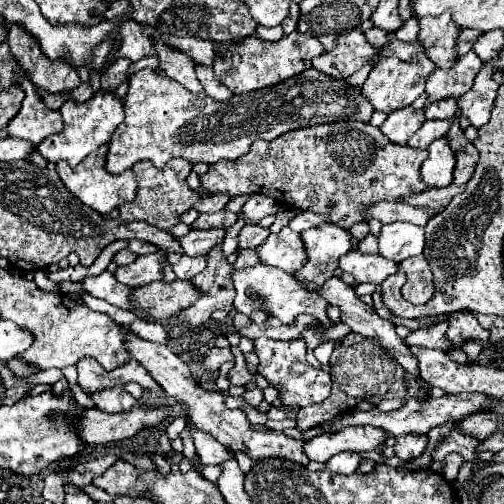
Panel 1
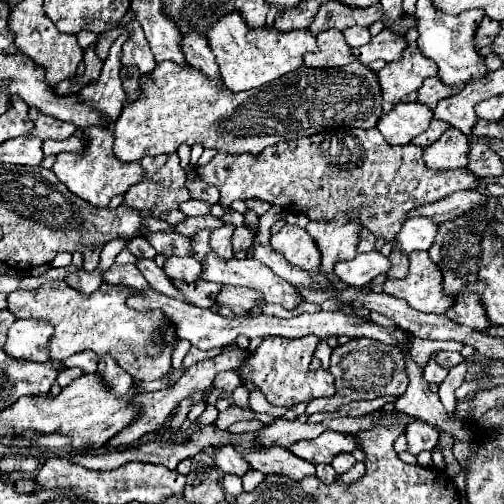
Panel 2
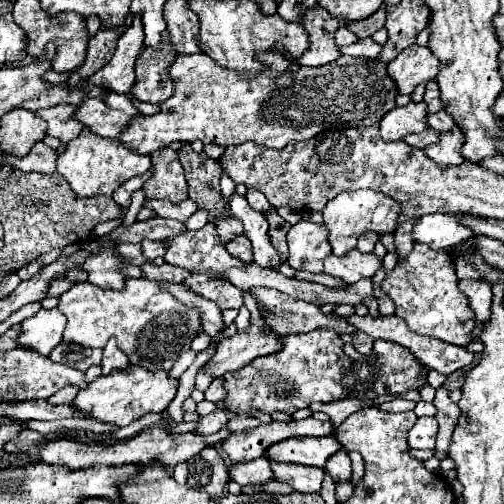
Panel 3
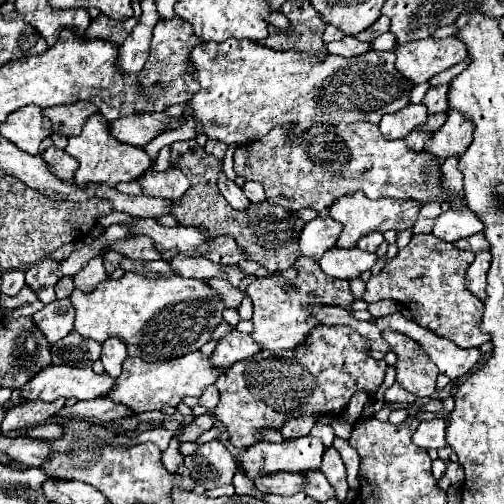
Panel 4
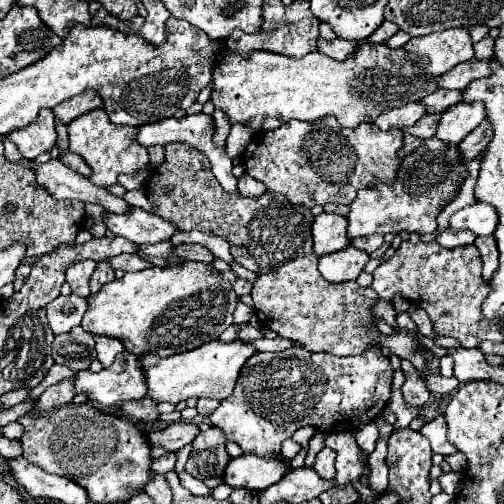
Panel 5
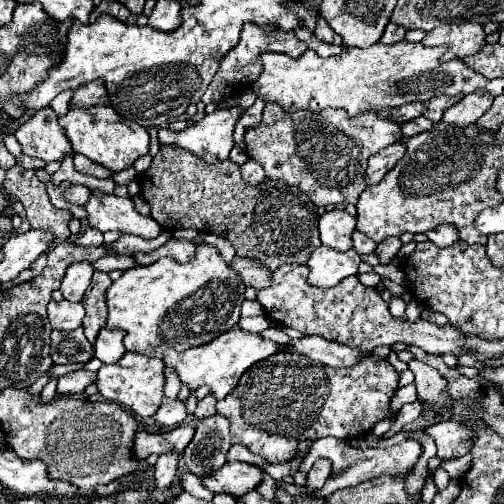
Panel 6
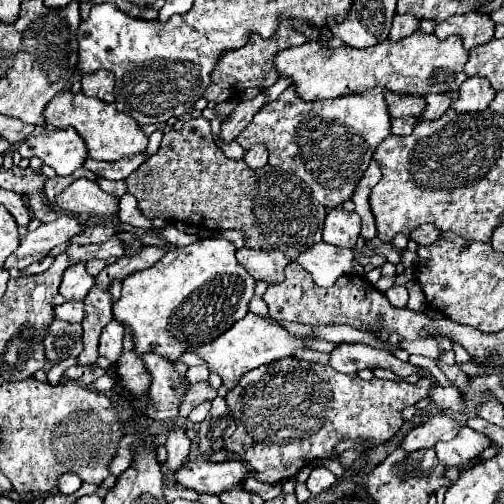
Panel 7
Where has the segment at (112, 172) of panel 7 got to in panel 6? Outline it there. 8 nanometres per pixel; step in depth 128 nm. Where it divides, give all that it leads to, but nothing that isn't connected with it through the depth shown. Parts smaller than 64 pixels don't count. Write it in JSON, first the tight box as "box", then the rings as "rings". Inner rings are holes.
{"box":[74,154,112,178],"rings":[[[80,154],[74,156],[74,166],[78,172],[88,174],[88,176],[96,176],[96,178],[110,178],[112,176],[112,172],[108,172],[104,166],[100,166],[100,164],[96,164],[96,162],[88,160],[86,156],[80,156]]]}

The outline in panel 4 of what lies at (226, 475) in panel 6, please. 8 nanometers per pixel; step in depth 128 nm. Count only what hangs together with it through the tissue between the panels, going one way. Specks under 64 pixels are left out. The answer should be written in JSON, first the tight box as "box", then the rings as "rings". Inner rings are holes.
{"box":[238,436,324,478],"rings":[[[302,436],[302,438],[288,438],[282,442],[258,442],[246,448],[238,454],[238,464],[244,468],[244,472],[254,478],[256,474],[272,474],[272,472],[306,472],[306,470],[318,470],[324,456],[324,444],[314,436]]]}

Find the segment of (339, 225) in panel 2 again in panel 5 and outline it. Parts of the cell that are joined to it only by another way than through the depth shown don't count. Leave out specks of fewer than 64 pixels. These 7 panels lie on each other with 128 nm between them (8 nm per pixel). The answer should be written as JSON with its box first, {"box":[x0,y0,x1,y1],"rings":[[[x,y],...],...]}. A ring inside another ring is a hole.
{"box":[346,138,466,240],"rings":[[[428,138],[424,146],[402,160],[398,178],[394,184],[384,184],[376,188],[360,190],[356,200],[350,206],[346,216],[348,220],[348,240],[370,234],[398,234],[398,232],[416,232],[428,234],[436,230],[436,208],[448,198],[456,198],[456,176],[466,178],[466,168],[460,164],[458,146],[452,148],[442,140]]]}

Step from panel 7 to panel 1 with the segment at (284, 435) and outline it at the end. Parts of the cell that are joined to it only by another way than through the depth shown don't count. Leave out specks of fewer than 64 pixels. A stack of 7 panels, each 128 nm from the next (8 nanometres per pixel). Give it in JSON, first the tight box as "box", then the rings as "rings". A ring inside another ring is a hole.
{"box":[254,338,330,406],"rings":[[[256,338],[254,340],[256,354],[260,358],[258,374],[264,376],[272,386],[280,386],[280,400],[282,404],[292,406],[310,406],[322,402],[330,396],[330,374],[316,370],[306,360],[306,344],[304,340],[272,340],[272,338]]]}

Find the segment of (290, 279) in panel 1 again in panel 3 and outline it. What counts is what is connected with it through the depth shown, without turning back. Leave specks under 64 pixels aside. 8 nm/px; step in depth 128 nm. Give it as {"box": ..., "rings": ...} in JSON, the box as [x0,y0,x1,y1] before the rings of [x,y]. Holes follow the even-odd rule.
{"box":[164,172,248,280],"rings":[[[226,172],[222,173],[221,179],[220,179],[220,188],[221,188],[221,193],[224,197],[225,203],[226,203],[224,211],[223,211],[223,215],[225,215],[225,217],[227,217],[227,216],[231,215],[230,207],[229,207],[229,199],[230,199],[230,196],[235,193],[236,184],[228,176],[228,174],[226,174]],[[208,222],[200,230],[190,230],[172,240],[166,240],[166,244],[168,252],[164,260],[172,266],[186,268],[192,274],[204,274],[208,278],[226,280],[224,274],[230,268],[248,266],[246,262],[230,256],[226,248],[222,248],[214,222]]]}

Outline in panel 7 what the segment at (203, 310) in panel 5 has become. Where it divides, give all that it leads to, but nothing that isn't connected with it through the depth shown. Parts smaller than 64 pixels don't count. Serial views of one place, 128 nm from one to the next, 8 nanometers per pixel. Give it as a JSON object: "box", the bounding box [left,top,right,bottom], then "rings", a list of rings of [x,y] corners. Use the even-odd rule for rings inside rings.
{"box":[112,238,254,362],"rings":[[[204,238],[176,248],[148,270],[122,280],[122,294],[112,304],[114,320],[132,330],[134,352],[154,352],[170,362],[180,354],[224,334],[248,312],[254,280],[236,262],[236,246],[224,238]]]}

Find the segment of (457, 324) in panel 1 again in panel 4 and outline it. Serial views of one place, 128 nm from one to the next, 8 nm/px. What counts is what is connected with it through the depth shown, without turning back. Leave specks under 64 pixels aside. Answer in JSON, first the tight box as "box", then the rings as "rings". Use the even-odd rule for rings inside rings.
{"box":[466,252,490,300],"rings":[[[480,252],[476,254],[472,266],[466,272],[466,288],[478,298],[478,300],[486,300],[486,272],[490,268],[490,252]]]}

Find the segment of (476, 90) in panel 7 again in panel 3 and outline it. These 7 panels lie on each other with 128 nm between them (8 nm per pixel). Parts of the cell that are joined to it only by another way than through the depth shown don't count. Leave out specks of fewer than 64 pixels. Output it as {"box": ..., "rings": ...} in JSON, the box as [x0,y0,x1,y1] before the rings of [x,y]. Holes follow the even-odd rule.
{"box":[424,126,466,166],"rings":[[[456,126],[452,130],[444,132],[436,144],[426,146],[424,152],[438,166],[458,166],[458,164],[466,162],[466,158],[460,152],[462,142],[464,142],[464,134]]]}

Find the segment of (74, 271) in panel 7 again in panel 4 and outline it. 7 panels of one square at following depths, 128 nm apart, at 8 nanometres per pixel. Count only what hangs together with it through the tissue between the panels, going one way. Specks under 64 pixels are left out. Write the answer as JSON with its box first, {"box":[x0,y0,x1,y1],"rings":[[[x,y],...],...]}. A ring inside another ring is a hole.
{"box":[74,256,108,292],"rings":[[[96,256],[74,276],[74,286],[82,292],[92,292],[104,280],[108,280],[108,274],[102,264],[102,256]]]}

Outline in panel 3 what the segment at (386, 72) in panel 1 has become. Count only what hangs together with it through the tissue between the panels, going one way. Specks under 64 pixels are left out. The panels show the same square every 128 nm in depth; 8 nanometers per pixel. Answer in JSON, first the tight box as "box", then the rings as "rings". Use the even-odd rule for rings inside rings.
{"box":[388,46,440,94],"rings":[[[422,46],[404,48],[390,64],[388,76],[392,76],[398,94],[412,94],[420,82],[436,78],[440,70],[440,60]]]}

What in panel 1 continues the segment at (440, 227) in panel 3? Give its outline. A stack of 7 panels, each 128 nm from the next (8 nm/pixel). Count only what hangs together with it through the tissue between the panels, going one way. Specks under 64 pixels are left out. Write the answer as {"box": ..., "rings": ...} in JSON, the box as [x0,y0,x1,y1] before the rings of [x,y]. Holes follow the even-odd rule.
{"box":[378,222,424,262],"rings":[[[410,222],[384,224],[378,234],[378,254],[394,262],[418,256],[424,250],[424,228]]]}

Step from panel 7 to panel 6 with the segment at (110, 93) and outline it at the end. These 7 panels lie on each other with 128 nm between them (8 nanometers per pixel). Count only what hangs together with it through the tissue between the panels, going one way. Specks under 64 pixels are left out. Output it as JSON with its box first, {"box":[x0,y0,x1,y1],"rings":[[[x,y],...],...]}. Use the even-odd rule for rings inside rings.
{"box":[70,80,110,108],"rings":[[[94,80],[94,82],[80,86],[70,100],[70,108],[90,108],[96,104],[104,104],[104,106],[110,104],[102,80]]]}

